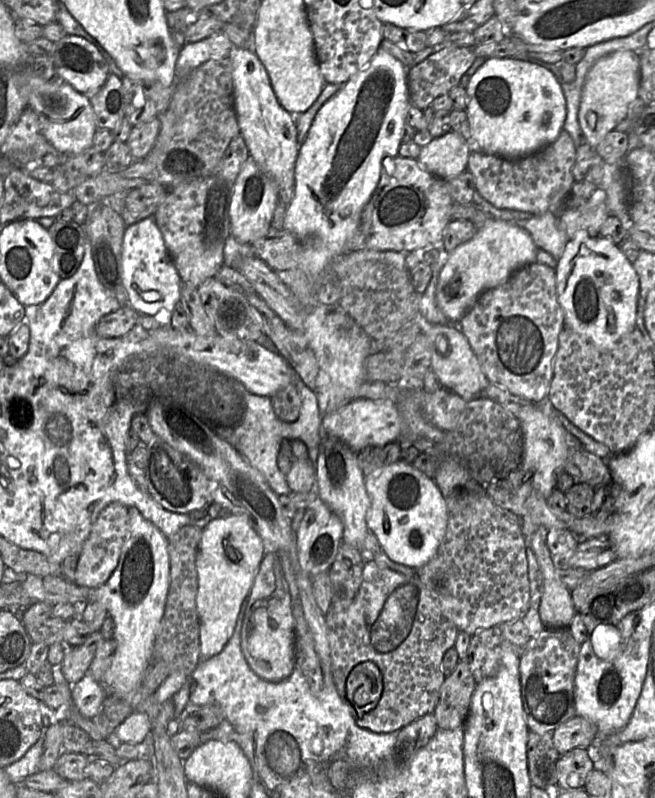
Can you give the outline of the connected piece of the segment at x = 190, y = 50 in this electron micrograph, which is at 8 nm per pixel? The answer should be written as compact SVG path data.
M223 31L196 42L185 43L177 58L176 83L186 79L202 63L228 56L234 47Z

